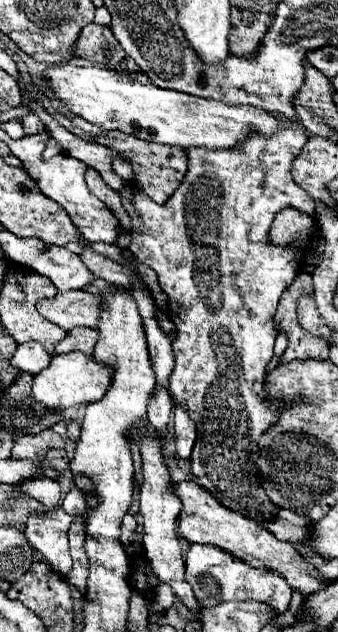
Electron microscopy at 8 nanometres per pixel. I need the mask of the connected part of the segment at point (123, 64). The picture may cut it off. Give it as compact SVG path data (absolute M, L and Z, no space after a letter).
M89 23L81 29L75 45L71 47L75 57L87 59L91 63L101 63L107 67L119 67L125 71L141 71L133 59L129 59L109 27Z

